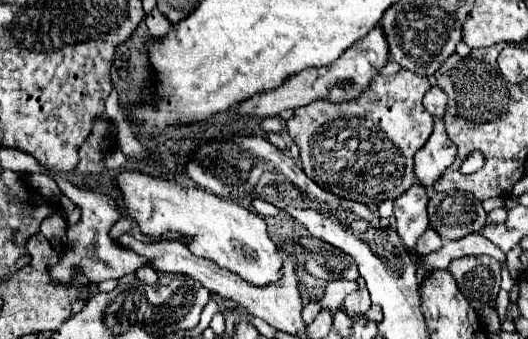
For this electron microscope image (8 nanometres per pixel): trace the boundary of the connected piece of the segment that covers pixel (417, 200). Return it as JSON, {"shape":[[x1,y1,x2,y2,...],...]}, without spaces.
{"shape":[[415,183,407,193,403,193,403,197,399,197,395,201,395,219,397,219,397,233,403,239,405,247,409,249,409,253,415,257,415,261,419,263,419,269,423,271,423,279,431,277,433,269,431,267,423,267,421,265,421,255,415,251,415,243,417,239,425,233,425,229,429,227,429,219,427,219,427,203,429,203,429,195,427,189,419,183]]}

